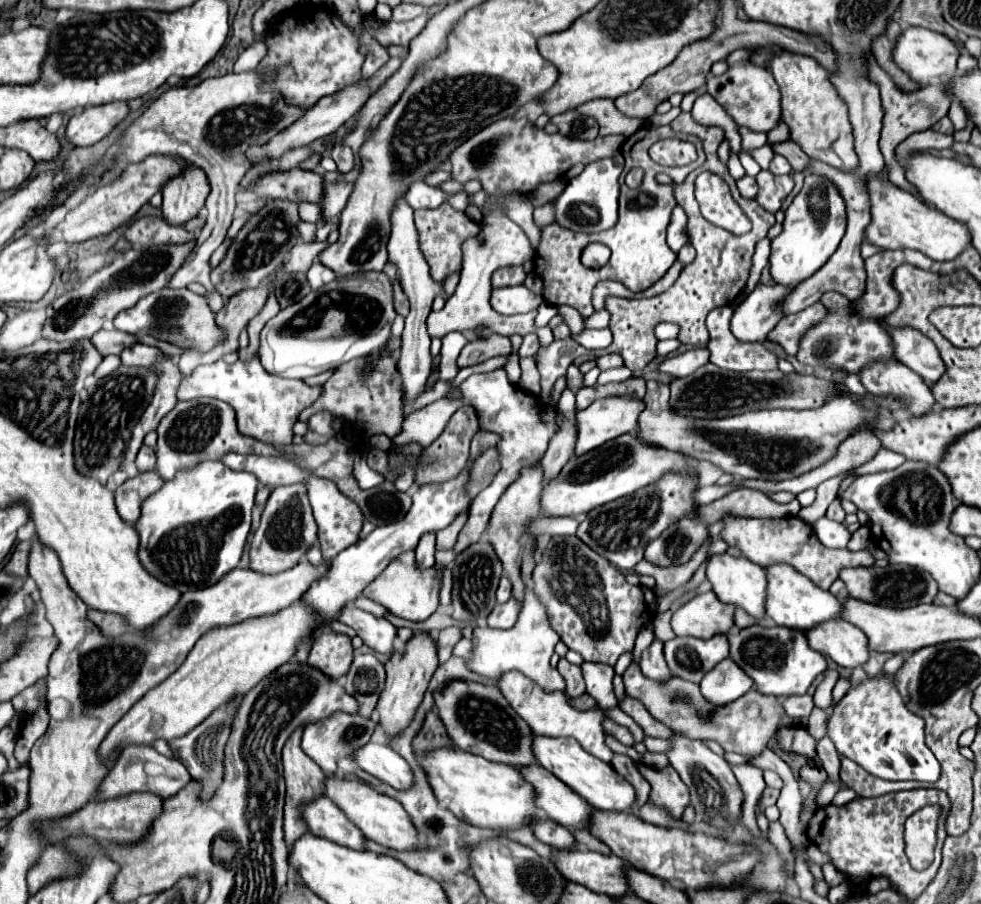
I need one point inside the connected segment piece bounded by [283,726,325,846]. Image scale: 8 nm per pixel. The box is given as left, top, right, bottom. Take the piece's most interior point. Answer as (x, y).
(304, 779)

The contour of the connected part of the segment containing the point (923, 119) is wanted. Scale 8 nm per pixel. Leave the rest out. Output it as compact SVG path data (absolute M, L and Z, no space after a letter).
M873 56L869 58L869 80L873 80L875 84L879 84L879 88L881 88L881 104L883 104L885 118L883 118L883 130L881 130L881 142L879 142L879 146L881 146L883 158L885 158L885 166L887 166L887 170L889 170L887 178L889 178L891 182L895 182L899 188L903 186L903 188L907 188L913 196L919 198L919 194L915 192L915 188L911 188L911 184L907 182L903 170L895 166L895 146L897 146L899 142L903 142L905 138L909 138L911 134L915 134L915 132L929 130L929 128L935 126L943 116L947 116L951 98L949 98L949 94L945 92L943 82L931 84L931 86L927 86L927 88L921 88L919 92L913 92L913 94L899 92L899 90L893 86L891 78L875 64L875 58L873 58Z

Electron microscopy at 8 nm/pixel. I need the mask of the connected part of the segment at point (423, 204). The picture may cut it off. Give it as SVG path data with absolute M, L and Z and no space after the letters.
M425 182L413 184L411 190L407 192L407 204L413 210L419 210L419 208L437 208L445 200L447 200L447 194L441 188L429 186Z

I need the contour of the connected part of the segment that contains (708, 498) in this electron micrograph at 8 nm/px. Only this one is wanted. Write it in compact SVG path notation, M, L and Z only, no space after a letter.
M699 486L699 490L695 492L695 502L697 504L711 504L723 496L727 496L733 488L731 486Z

